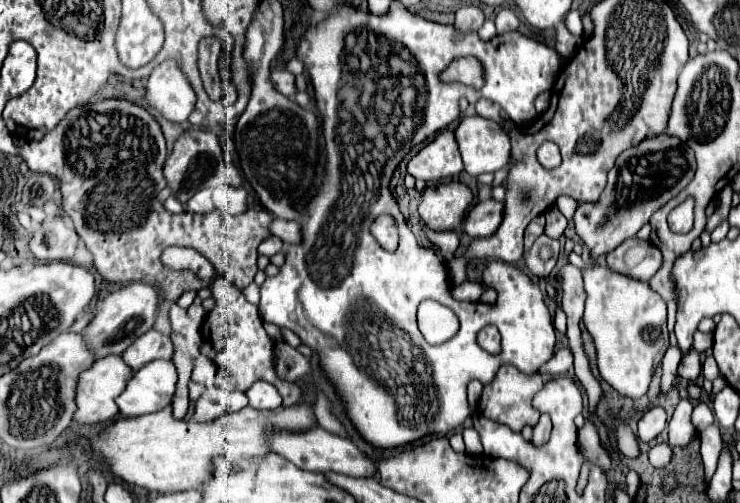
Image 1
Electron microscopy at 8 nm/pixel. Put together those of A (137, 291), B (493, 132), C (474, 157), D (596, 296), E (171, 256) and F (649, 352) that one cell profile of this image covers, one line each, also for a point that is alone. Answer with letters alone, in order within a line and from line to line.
A
B C
D F
E

